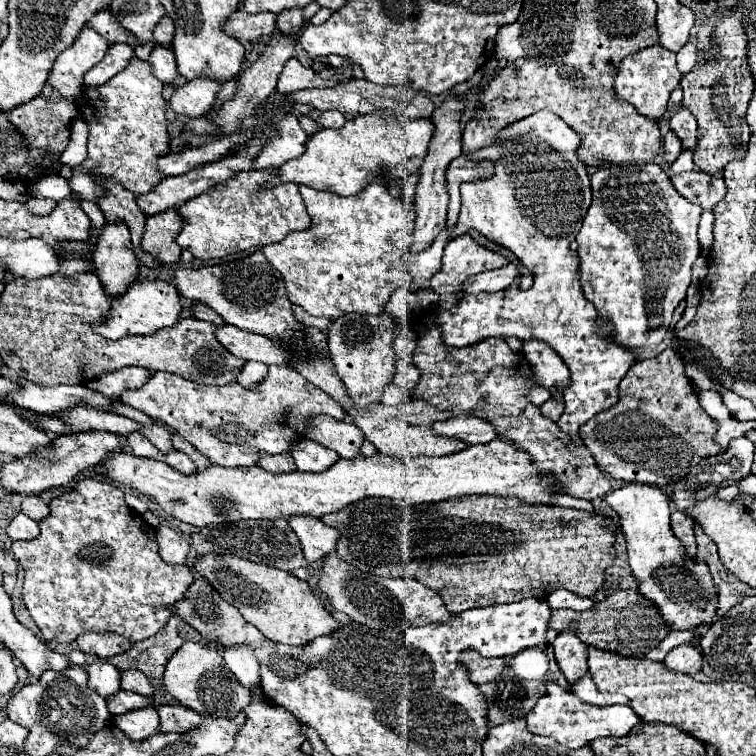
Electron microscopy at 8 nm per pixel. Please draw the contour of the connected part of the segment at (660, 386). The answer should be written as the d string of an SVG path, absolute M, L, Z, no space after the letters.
M667 347L651 359L637 361L629 369L625 379L619 383L619 401L605 413L599 413L589 423L585 423L581 427L581 439L595 457L597 465L613 479L649 483L665 489L667 485L683 479L693 467L697 467L701 459L725 451L717 441L713 441L717 429L717 421L713 421L713 417L701 409L699 395L683 371L683 361L673 349Z

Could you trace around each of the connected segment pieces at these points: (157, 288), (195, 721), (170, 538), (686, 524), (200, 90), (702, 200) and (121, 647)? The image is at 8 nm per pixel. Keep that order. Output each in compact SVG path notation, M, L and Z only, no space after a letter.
M145 281L135 283L127 289L125 295L111 301L111 319L93 325L97 333L107 339L121 339L125 335L151 335L161 327L171 327L179 321L181 315L181 295L173 283L167 281Z
M163 705L157 709L161 717L161 733L187 733L201 725L201 715L183 705Z
M161 525L161 527L157 527L157 543L159 543L161 557L169 565L187 565L191 547L189 547L187 539L183 539L179 533Z
M671 511L671 529L675 533L675 537L683 543L687 555L693 559L697 553L697 545L695 545L695 537L693 537L693 527L695 521L681 511Z
M195 77L193 81L187 81L185 85L175 89L169 107L179 115L201 117L213 107L221 87L223 83L209 77Z
M685 171L671 177L673 187L681 197L701 205L705 211L713 209L725 197L725 181L719 173Z
M83 633L81 637L77 637L77 647L89 655L113 657L125 653L131 647L131 643L113 633Z

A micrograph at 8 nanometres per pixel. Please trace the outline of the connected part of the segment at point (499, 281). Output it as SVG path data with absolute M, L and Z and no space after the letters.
M507 263L501 269L493 269L493 271L483 271L479 275L473 275L465 281L463 285L463 293L471 293L477 295L481 291L503 291L509 285L515 283L515 279L519 277L517 265Z

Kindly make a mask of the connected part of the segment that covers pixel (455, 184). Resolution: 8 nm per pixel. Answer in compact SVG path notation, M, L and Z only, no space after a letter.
M459 155L451 161L447 181L449 181L449 213L447 213L446 227L453 227L459 213L459 185L465 181L481 181L493 175L493 161L471 161L465 155Z

